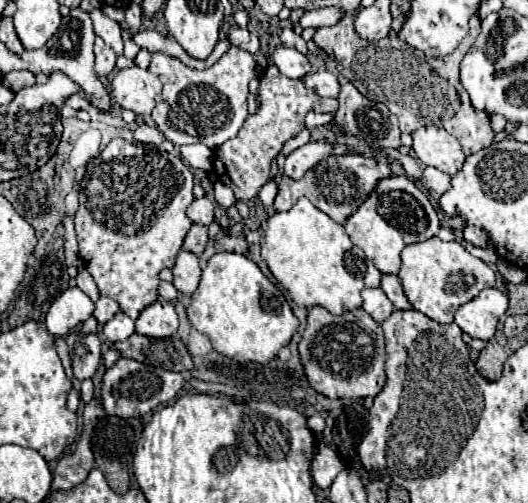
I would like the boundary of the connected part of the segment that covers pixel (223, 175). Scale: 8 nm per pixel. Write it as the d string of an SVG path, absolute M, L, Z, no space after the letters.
M273 64L267 66L267 70L259 80L261 80L261 92L259 92L261 108L257 110L255 116L249 116L245 120L245 124L241 126L235 138L215 148L213 170L217 178L235 192L237 200L243 200L243 202L255 198L261 186L269 182L273 160L279 156L283 144L295 138L303 130L303 118L307 112L335 114L339 108L337 98L323 98L307 90L303 80L291 80L279 74L279 70Z

